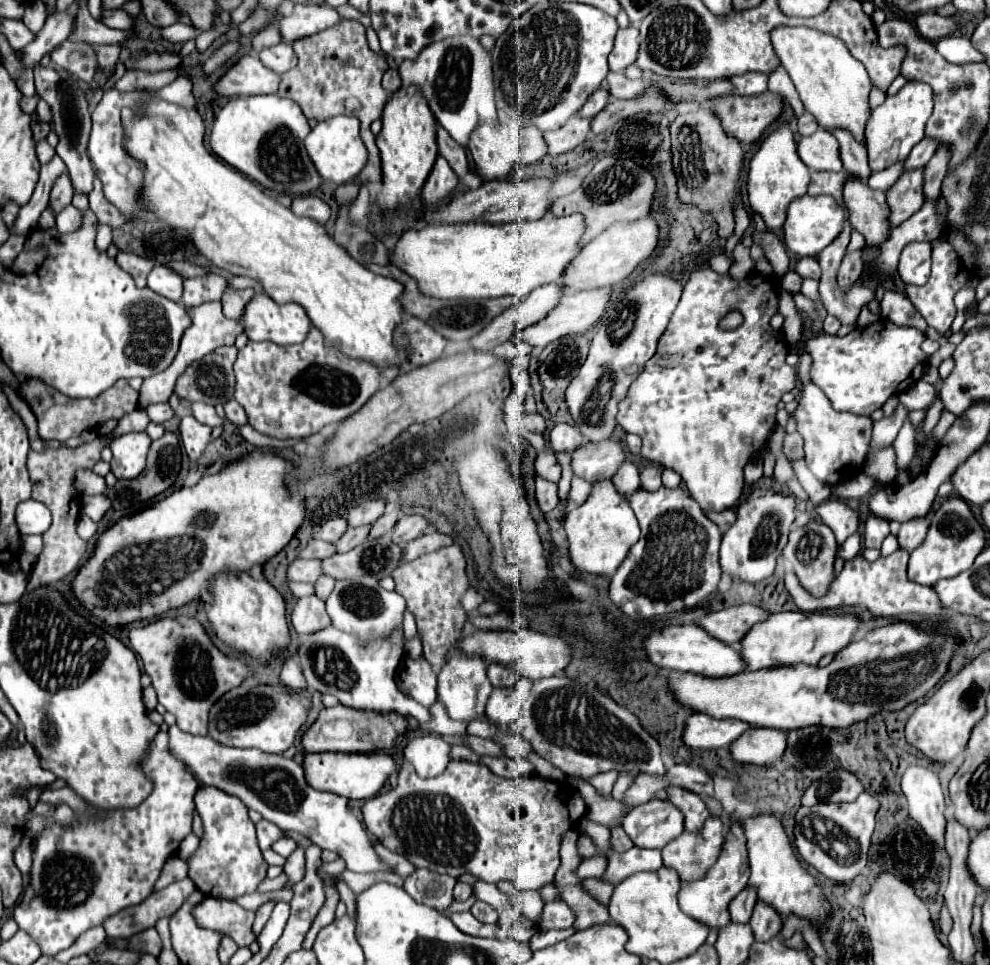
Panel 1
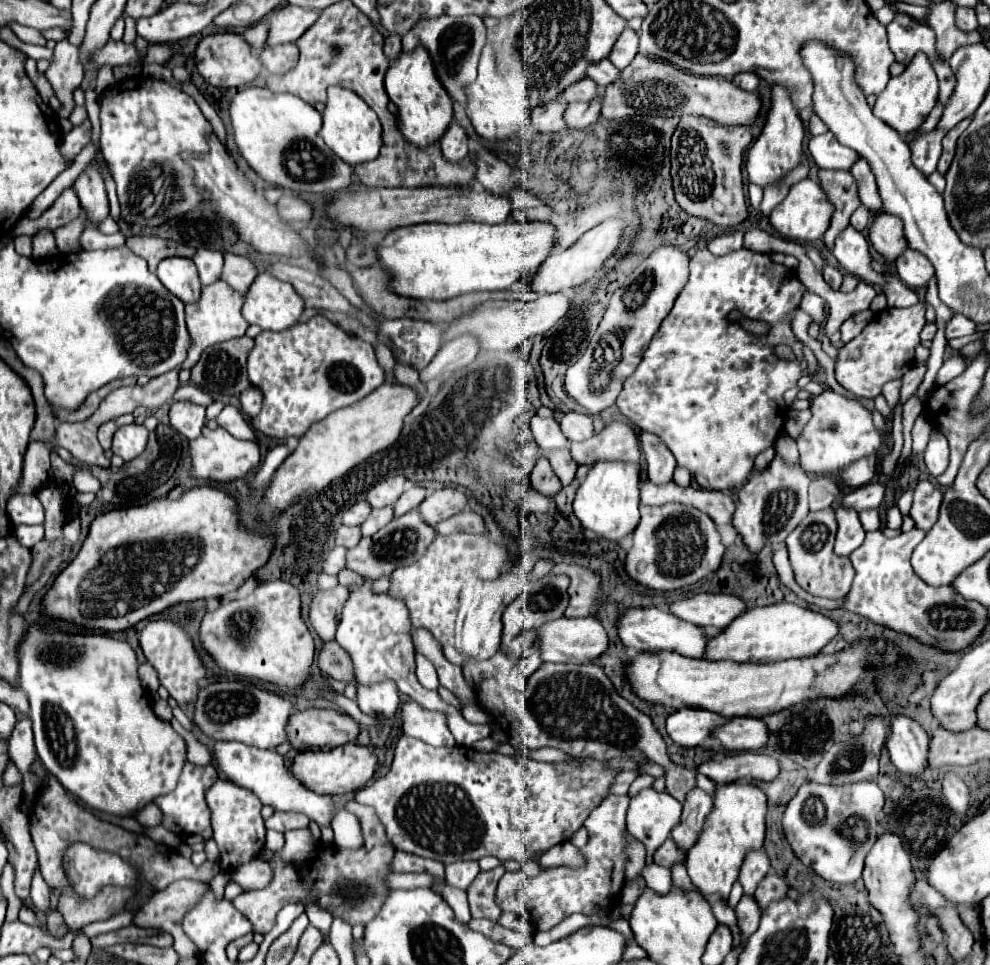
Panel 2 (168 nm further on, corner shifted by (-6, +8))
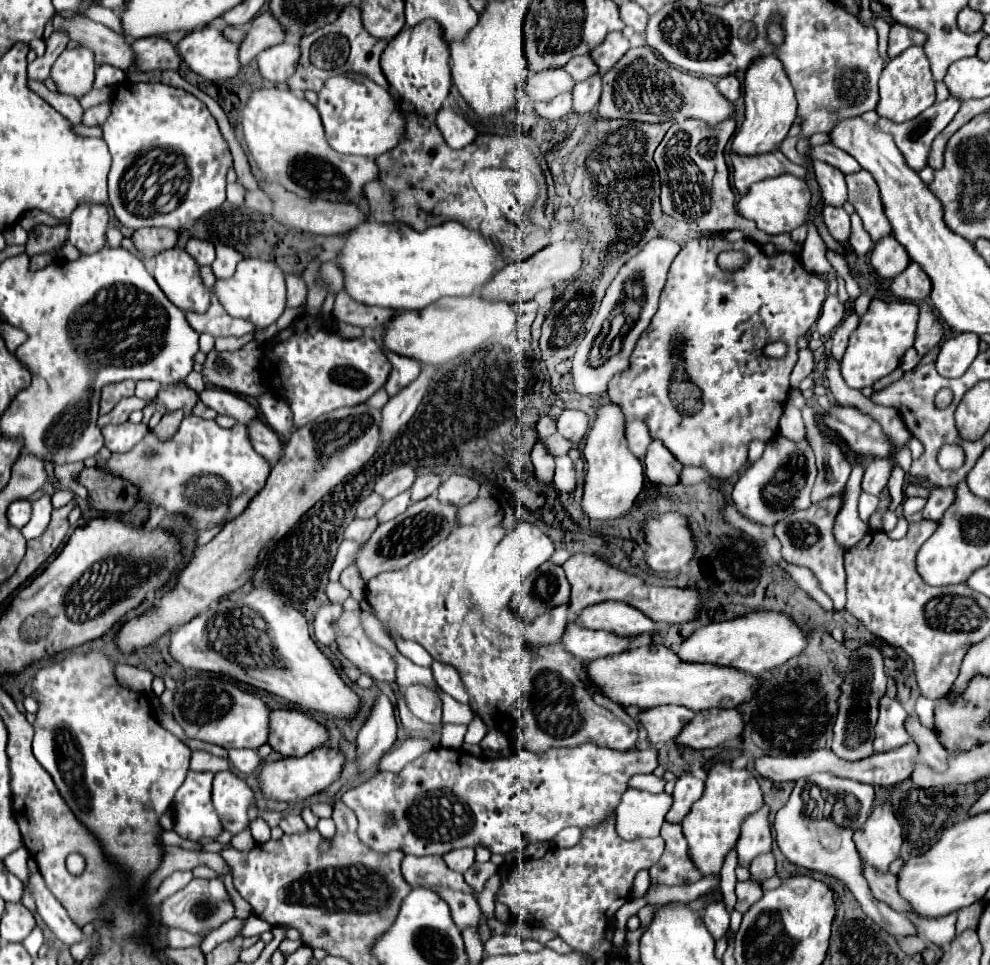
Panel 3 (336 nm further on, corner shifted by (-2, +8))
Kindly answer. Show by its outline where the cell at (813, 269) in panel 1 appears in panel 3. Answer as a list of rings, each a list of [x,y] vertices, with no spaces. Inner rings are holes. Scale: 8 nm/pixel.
[[[828,296],[826,302],[824,302],[824,306],[822,306],[822,314],[820,314],[818,322],[816,322],[818,334],[826,336],[826,334],[834,332],[834,328],[842,322],[844,314],[846,314],[846,306],[840,304],[836,296]]]

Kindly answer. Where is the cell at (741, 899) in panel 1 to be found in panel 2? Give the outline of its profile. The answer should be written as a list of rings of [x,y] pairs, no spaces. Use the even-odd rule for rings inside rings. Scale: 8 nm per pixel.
[[[756,850],[752,854],[748,854],[748,858],[744,860],[744,866],[740,870],[740,884],[744,888],[746,896],[752,896],[756,886],[760,884],[760,880],[770,872],[770,860],[762,850]]]

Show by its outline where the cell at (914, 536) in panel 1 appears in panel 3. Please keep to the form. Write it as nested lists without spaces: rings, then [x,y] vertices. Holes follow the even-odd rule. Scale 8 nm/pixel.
[[[932,488],[930,498],[922,510],[924,518],[938,522],[954,500],[956,500],[956,488]]]

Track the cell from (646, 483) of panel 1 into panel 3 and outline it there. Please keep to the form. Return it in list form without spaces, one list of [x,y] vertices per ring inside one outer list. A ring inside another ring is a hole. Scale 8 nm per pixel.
[[[654,440],[648,446],[648,454],[644,458],[644,464],[646,464],[648,480],[652,484],[672,486],[672,484],[680,482],[680,474],[682,474],[684,466],[672,456],[672,452],[660,440]]]

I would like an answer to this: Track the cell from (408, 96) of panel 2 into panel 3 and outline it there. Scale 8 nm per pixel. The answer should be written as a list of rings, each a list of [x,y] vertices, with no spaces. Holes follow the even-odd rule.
[[[420,22],[420,26],[402,28],[400,34],[388,42],[380,64],[390,86],[400,94],[400,98],[410,100],[420,116],[430,116],[440,110],[452,86],[452,78],[450,48],[444,46],[444,38],[440,38],[440,26],[436,26],[436,22]]]

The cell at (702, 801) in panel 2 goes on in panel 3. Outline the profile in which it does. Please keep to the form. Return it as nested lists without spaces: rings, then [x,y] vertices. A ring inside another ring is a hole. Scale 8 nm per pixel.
[[[684,772],[676,780],[674,794],[672,794],[674,804],[668,810],[666,820],[674,822],[674,824],[680,824],[684,820],[684,816],[688,814],[688,810],[692,808],[692,804],[702,796],[702,790],[704,790],[704,782],[698,780],[692,772]]]

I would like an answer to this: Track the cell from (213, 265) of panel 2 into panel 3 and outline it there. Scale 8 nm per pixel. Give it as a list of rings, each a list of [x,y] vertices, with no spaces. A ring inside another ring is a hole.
[[[190,238],[186,244],[186,252],[200,264],[212,264],[214,262],[214,246],[206,240],[198,240],[198,238]]]

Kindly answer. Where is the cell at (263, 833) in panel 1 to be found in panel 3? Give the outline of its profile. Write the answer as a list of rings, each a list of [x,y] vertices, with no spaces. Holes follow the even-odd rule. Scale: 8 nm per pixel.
[[[290,814],[280,822],[280,828],[284,830],[284,834],[298,834],[298,832],[308,832],[308,826],[304,824],[302,816]]]

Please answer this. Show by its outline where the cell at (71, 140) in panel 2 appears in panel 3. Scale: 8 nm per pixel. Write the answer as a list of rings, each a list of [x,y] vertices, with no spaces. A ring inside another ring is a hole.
[[[98,104],[84,112],[84,124],[86,126],[102,126],[110,114],[110,104]]]

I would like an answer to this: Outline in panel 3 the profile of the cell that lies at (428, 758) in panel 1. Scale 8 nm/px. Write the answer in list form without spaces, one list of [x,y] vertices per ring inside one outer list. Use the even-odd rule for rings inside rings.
[[[410,684],[402,688],[402,696],[406,700],[408,710],[424,722],[438,724],[442,722],[442,700],[436,690],[424,684]]]

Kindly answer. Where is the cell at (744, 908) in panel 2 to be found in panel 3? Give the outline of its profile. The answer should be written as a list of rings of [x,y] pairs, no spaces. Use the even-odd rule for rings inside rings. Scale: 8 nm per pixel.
[[[746,880],[746,882],[738,882],[736,884],[736,910],[738,912],[746,912],[756,900],[762,898],[762,886],[752,882],[752,880]]]

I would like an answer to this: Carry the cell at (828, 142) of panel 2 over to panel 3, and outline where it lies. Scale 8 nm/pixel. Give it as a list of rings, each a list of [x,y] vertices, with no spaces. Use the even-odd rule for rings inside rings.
[[[822,144],[822,146],[814,146],[812,148],[812,158],[816,158],[816,160],[822,160],[822,162],[828,162],[828,164],[832,164],[834,168],[838,168],[840,172],[844,172],[844,174],[854,174],[854,172],[860,172],[862,168],[860,168],[860,164],[850,156],[850,154],[846,154],[844,150],[840,150],[840,148],[836,148],[834,144]]]

